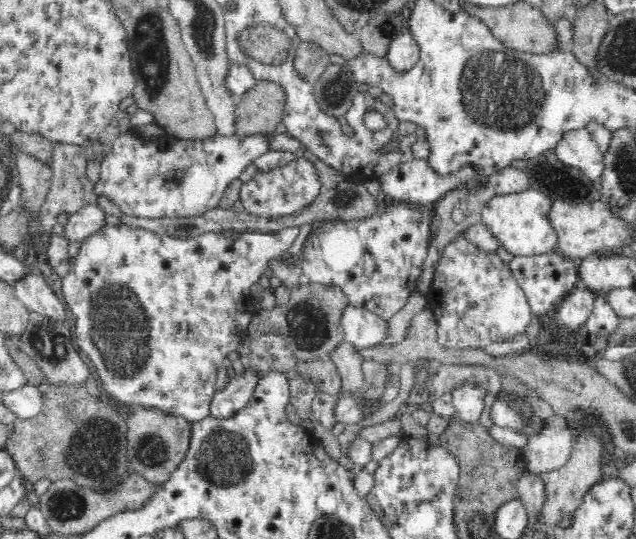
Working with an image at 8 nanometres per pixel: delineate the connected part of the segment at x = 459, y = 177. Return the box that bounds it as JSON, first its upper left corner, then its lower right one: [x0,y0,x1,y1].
[379,159,477,208]

